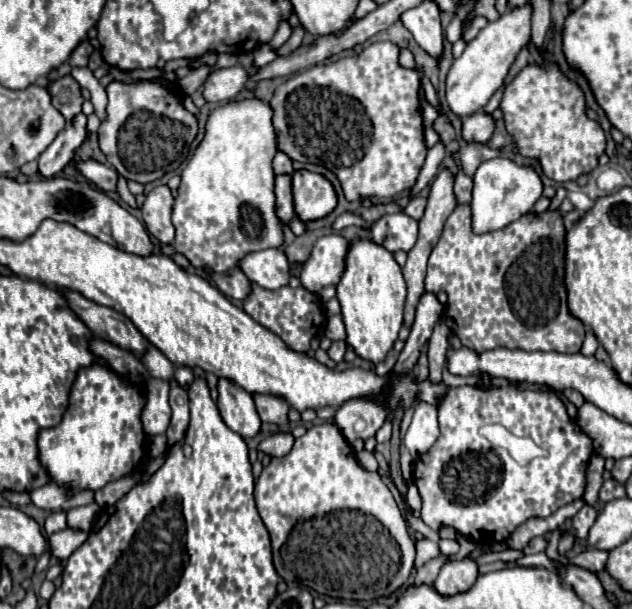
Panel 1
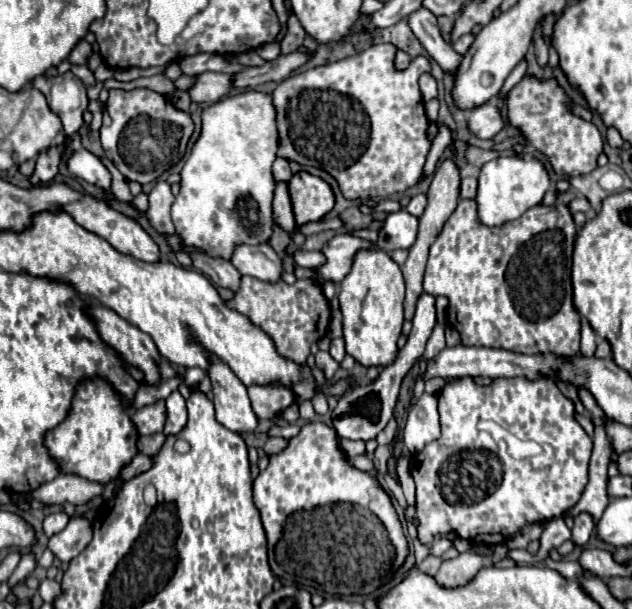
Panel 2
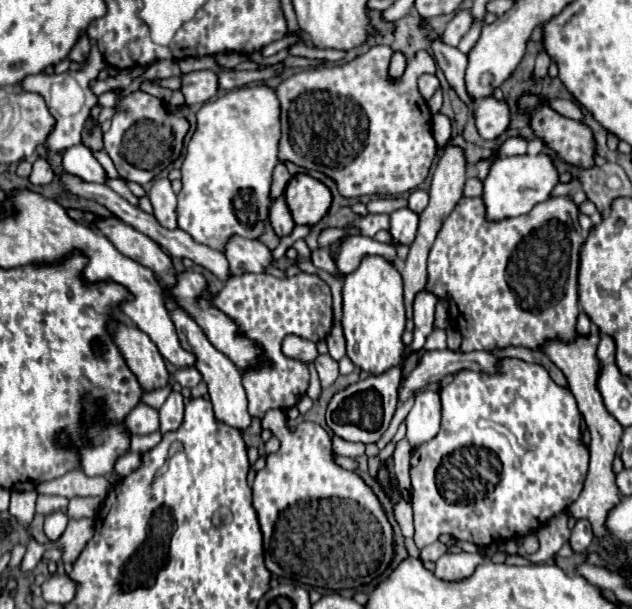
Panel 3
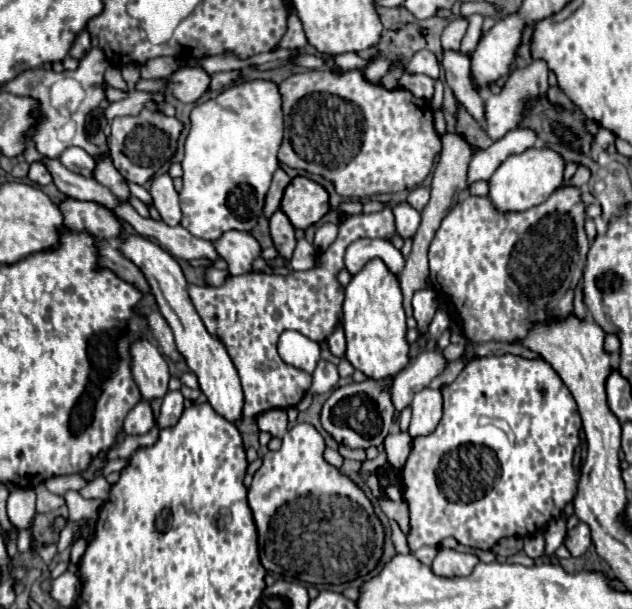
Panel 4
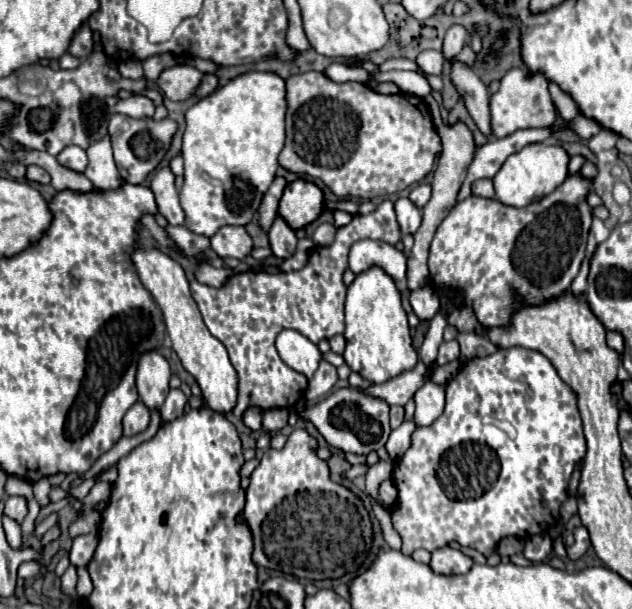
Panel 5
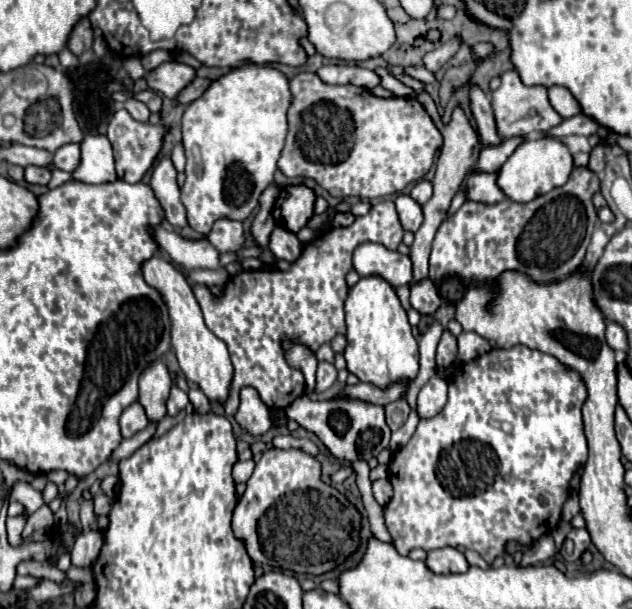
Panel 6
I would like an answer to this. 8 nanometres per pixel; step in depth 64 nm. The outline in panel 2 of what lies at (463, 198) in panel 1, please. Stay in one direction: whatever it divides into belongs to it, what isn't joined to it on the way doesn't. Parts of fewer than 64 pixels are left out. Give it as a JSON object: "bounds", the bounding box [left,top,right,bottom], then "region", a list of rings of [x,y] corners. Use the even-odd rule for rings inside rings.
{"bounds":[460,178,476,198],"region":[[[462,178],[460,198],[474,198],[474,196],[476,196],[476,178]]]}

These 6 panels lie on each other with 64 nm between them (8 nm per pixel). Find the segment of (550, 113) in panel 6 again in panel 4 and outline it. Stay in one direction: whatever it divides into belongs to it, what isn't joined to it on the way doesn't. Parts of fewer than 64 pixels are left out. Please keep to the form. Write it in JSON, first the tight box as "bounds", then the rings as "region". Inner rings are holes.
{"bounds":[482,60,548,140],"region":[[[534,60],[526,70],[514,70],[508,76],[506,86],[502,88],[500,94],[486,94],[484,96],[484,124],[482,130],[492,138],[492,140],[500,140],[506,132],[514,130],[520,120],[522,120],[522,102],[526,98],[538,98],[538,96],[546,96],[548,90],[548,66],[544,60]]]}

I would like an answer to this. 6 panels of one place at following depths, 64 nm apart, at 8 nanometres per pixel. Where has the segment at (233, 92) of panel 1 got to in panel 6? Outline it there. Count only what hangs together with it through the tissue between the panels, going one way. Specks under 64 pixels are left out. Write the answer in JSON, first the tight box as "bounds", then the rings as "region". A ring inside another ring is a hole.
{"bounds":[146,62,196,100],"region":[[[164,62],[162,66],[146,74],[148,88],[154,92],[162,92],[170,100],[174,100],[194,78],[196,70],[182,62]]]}

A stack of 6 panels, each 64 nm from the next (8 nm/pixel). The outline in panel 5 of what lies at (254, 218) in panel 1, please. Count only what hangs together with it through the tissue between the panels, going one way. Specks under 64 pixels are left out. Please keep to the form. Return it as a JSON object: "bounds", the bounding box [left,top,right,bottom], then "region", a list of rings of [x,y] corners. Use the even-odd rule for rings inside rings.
{"bounds":[180,72,284,238],"region":[[[270,72],[242,74],[196,102],[186,112],[186,132],[182,144],[184,186],[180,188],[180,206],[184,208],[184,224],[190,232],[212,238],[222,226],[246,226],[254,220],[262,196],[270,188],[278,170],[278,154],[284,148],[284,114],[284,80]]]}

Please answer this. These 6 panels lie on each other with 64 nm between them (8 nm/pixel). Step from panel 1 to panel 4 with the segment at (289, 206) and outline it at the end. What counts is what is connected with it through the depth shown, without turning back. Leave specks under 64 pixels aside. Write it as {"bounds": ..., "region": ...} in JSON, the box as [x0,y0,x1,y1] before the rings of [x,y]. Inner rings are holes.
{"bounds":[270,208,296,260],"region":[[[280,208],[270,216],[270,234],[272,234],[272,240],[274,240],[280,256],[290,260],[292,252],[294,252],[294,246],[296,246],[294,226]]]}

